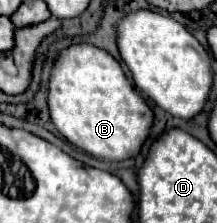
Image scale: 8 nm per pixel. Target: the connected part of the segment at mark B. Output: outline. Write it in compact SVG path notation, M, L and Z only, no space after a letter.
M77 44L59 54L49 86L49 110L53 124L71 144L109 162L137 156L155 120L155 112L137 94L119 62L91 44Z

